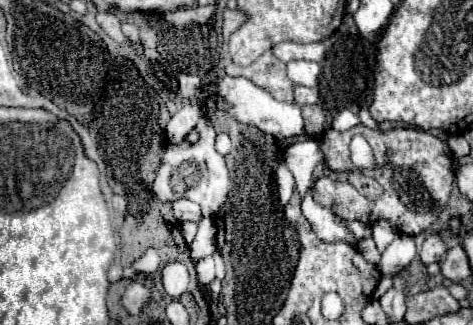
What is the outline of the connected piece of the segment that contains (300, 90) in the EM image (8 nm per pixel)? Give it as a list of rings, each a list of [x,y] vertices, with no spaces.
[[[297,85],[294,87],[294,99],[300,105],[312,105],[320,101],[320,96],[319,94],[310,94],[308,88]]]

